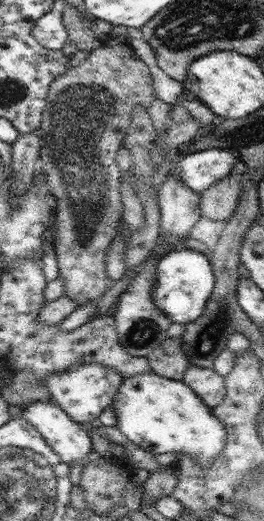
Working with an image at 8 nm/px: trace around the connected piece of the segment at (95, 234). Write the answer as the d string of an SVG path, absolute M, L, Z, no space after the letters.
M109 38L93 50L83 64L69 68L60 74L51 85L46 98L46 109L39 127L41 152L39 170L47 174L49 193L57 201L55 206L55 241L59 275L65 284L65 295L77 302L77 307L87 301L101 298L111 284L107 273L107 250L117 234L122 221L123 202L121 194L121 167L116 156L122 148L123 139L129 130L135 108L147 106L156 98L149 67L128 44Z

